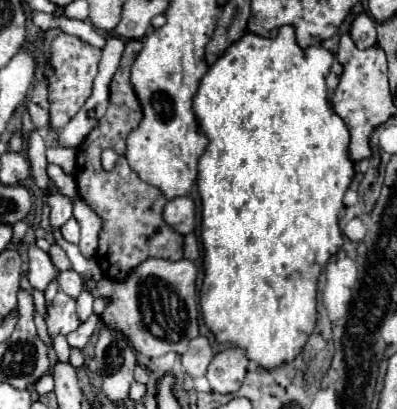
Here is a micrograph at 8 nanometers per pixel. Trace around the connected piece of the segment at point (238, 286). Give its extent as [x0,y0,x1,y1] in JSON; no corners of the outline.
[193,26,353,370]

